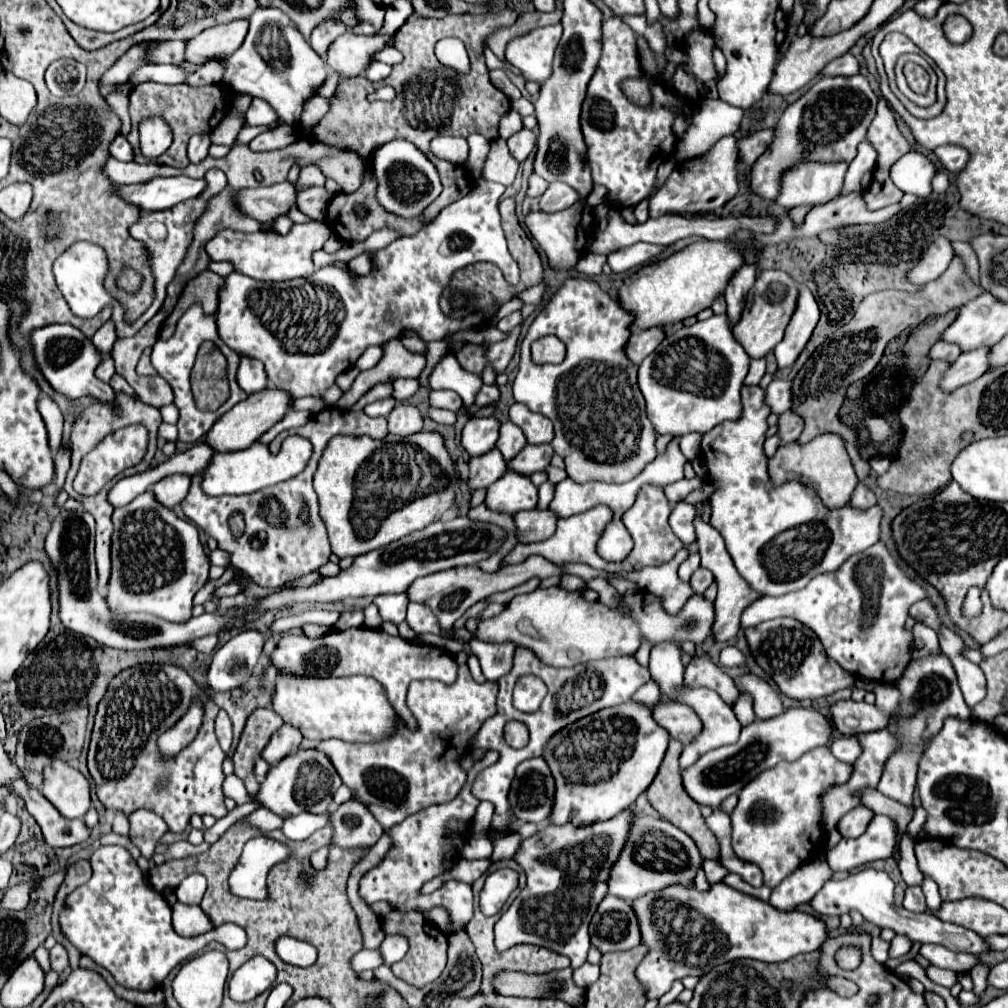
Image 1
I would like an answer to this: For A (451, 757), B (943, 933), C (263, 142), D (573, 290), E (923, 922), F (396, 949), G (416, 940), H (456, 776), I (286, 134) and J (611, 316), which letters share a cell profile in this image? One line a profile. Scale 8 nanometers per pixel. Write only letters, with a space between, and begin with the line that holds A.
A H
B E
C I
D J
F
G

